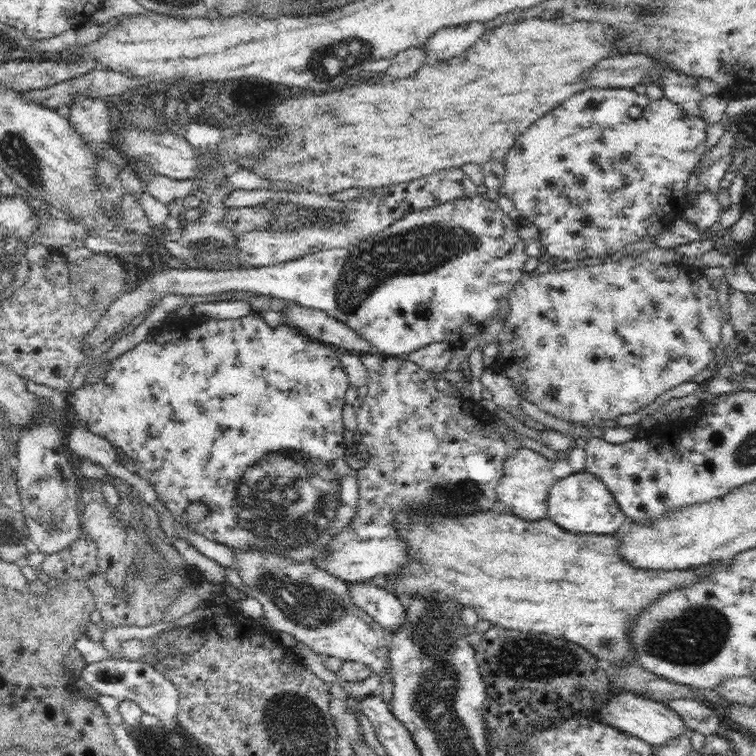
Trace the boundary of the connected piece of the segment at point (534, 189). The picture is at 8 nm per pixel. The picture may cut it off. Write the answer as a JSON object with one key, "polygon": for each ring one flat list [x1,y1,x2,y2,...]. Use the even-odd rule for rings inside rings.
{"polygon":[[632,88,590,89,574,94,570,100,566,100,562,106,556,106,548,114,544,114,538,122,534,122,507,152,504,158,505,181,502,192,506,194,520,210,525,222,533,222,541,233,540,240,545,255,550,257,563,257,567,261,585,259,588,256,602,255,602,252,620,250,632,242,646,239,647,225,659,221,661,225,668,226,667,222,676,219,681,210,687,204,685,190,688,178,695,173,694,168,699,166,700,160,706,152,706,128,707,123,696,115,686,113,679,105,666,97,660,100,649,100,647,95,640,95],[640,106,644,108,641,118,632,118,630,108]]}

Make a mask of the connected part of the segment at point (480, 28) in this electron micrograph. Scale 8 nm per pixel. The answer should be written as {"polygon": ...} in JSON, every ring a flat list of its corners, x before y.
{"polygon":[[479,20,472,22,462,22,438,30,433,38,428,42,428,62,432,58,438,60,448,60,452,56,458,56,462,52,470,49,488,31,488,24]]}

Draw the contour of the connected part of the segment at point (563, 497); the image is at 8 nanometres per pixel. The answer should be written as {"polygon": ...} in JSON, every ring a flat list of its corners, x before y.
{"polygon":[[588,470,570,474,567,478,556,479,547,500,547,519,574,533,594,532,594,534,614,534,620,526,630,521,610,488,600,477]]}

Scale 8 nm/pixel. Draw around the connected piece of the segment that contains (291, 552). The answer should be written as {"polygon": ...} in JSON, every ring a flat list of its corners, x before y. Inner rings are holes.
{"polygon":[[250,314,233,319,208,319,194,324,184,322,182,326,174,326,174,330,162,330,162,334,152,333,144,339,144,342,138,342,136,348,130,349,130,352,126,351,126,354,123,353,115,360,114,366,107,372,105,381,97,382,97,385,91,387,80,387,69,396,69,402,73,404,78,422,88,427,94,434,108,439,122,454,124,460,133,460,138,466,138,474,151,482,159,498,170,511,182,523,196,530,196,533,229,546,251,544,279,552,294,560,310,561,310,556,328,546,334,534,343,532,357,510,359,498,357,470,350,468,344,460,347,448,342,437,345,430,342,423,342,407,345,405,344,394,348,387,348,379,336,359,335,347,308,337,285,321,272,328,264,321,262,314],[300,448,312,448,312,460,310,454,302,454],[192,505,203,508,201,511,203,516,200,519,196,517,196,521,190,515,189,506]]}

